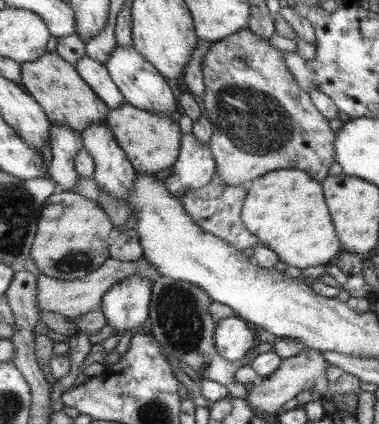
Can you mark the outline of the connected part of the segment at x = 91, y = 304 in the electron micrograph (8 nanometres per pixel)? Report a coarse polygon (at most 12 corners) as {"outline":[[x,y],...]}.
{"outline":[[144,256],[109,258],[82,279],[40,273],[39,310],[70,321],[102,307],[103,297],[133,275],[163,279]]}

